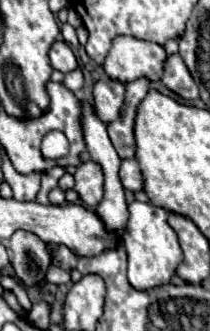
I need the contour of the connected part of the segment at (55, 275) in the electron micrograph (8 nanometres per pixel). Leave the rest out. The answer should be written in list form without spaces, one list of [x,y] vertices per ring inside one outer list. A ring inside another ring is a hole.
[[[52,265],[45,275],[48,283],[62,285],[71,281],[70,273]]]

